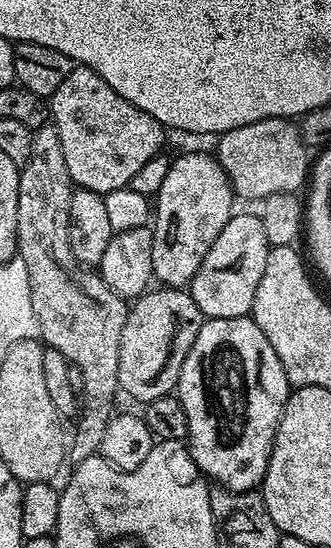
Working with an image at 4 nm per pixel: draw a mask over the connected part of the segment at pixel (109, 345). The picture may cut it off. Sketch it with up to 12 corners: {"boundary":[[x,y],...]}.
{"boundary":[[53,125],[19,173],[18,258],[44,344],[87,403],[72,464],[99,454],[128,304],[67,241]]}

